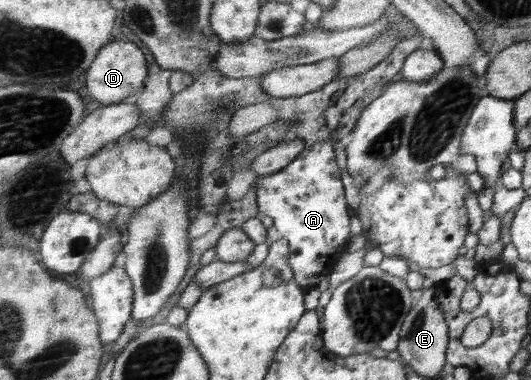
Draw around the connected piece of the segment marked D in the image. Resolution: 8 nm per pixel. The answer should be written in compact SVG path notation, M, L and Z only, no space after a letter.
M116 39L99 54L89 69L87 87L94 99L104 105L117 104L128 100L146 85L148 79L148 61L146 53L130 40Z

